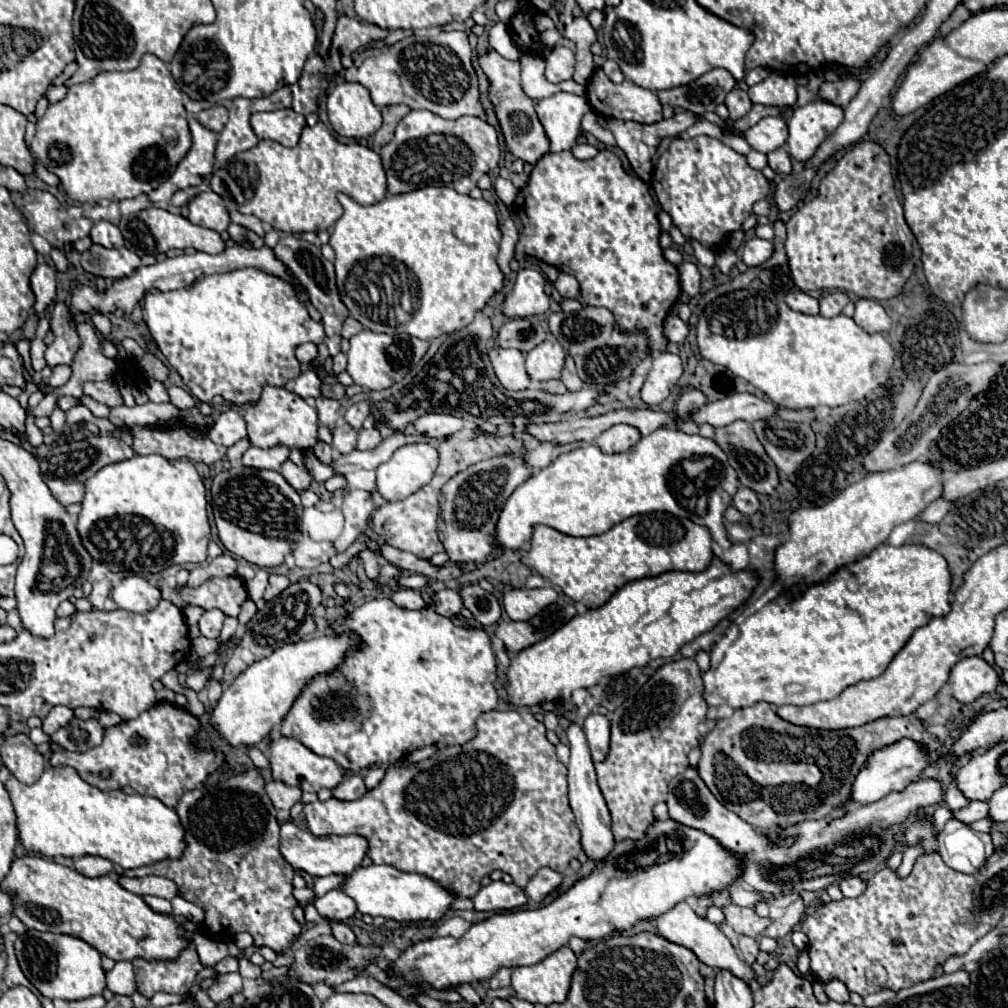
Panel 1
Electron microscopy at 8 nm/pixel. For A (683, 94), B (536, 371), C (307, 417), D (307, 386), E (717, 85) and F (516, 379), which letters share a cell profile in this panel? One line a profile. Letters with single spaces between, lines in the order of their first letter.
A E
B
C
D
F

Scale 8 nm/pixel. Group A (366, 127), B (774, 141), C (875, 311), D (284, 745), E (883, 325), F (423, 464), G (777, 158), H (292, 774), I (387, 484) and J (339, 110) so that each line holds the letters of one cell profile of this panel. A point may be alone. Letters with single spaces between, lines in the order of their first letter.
A J
B
C E
D H
F I
G

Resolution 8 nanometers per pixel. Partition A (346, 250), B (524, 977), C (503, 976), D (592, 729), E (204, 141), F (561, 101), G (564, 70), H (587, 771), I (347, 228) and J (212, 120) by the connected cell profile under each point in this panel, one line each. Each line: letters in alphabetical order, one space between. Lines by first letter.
A I
B
C
D
E
F
G
H
J

